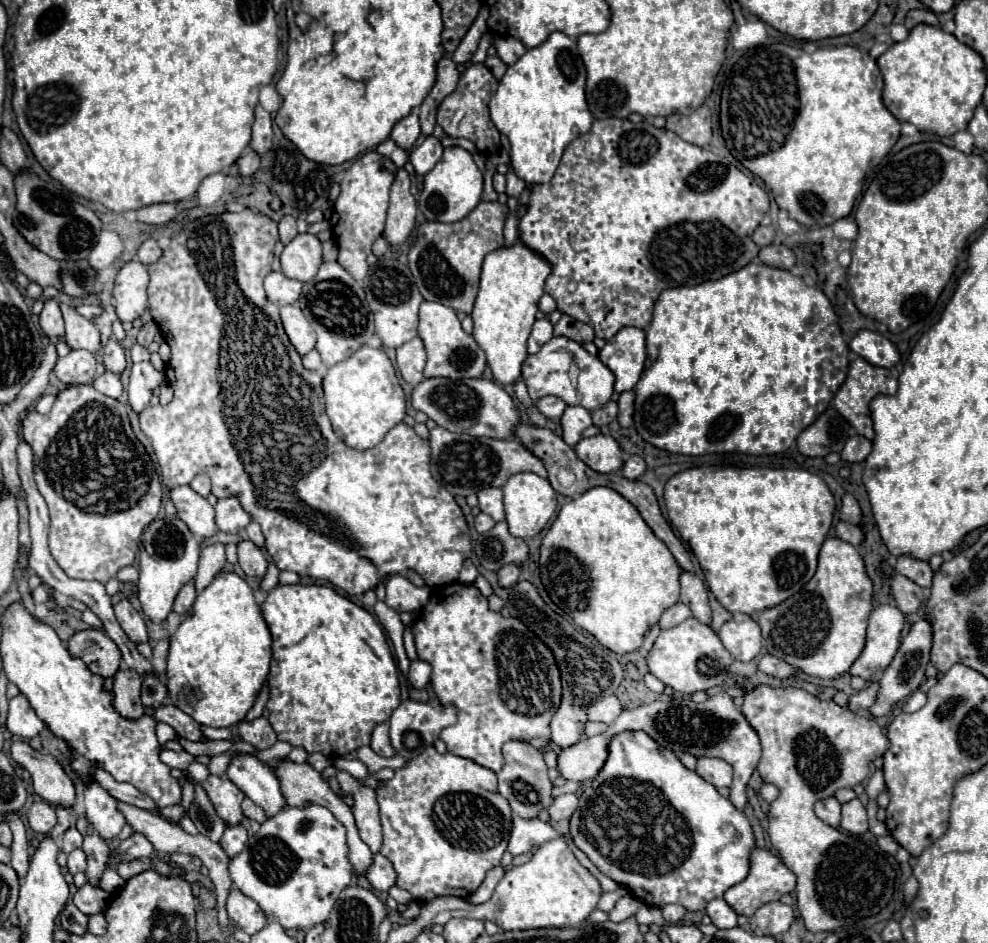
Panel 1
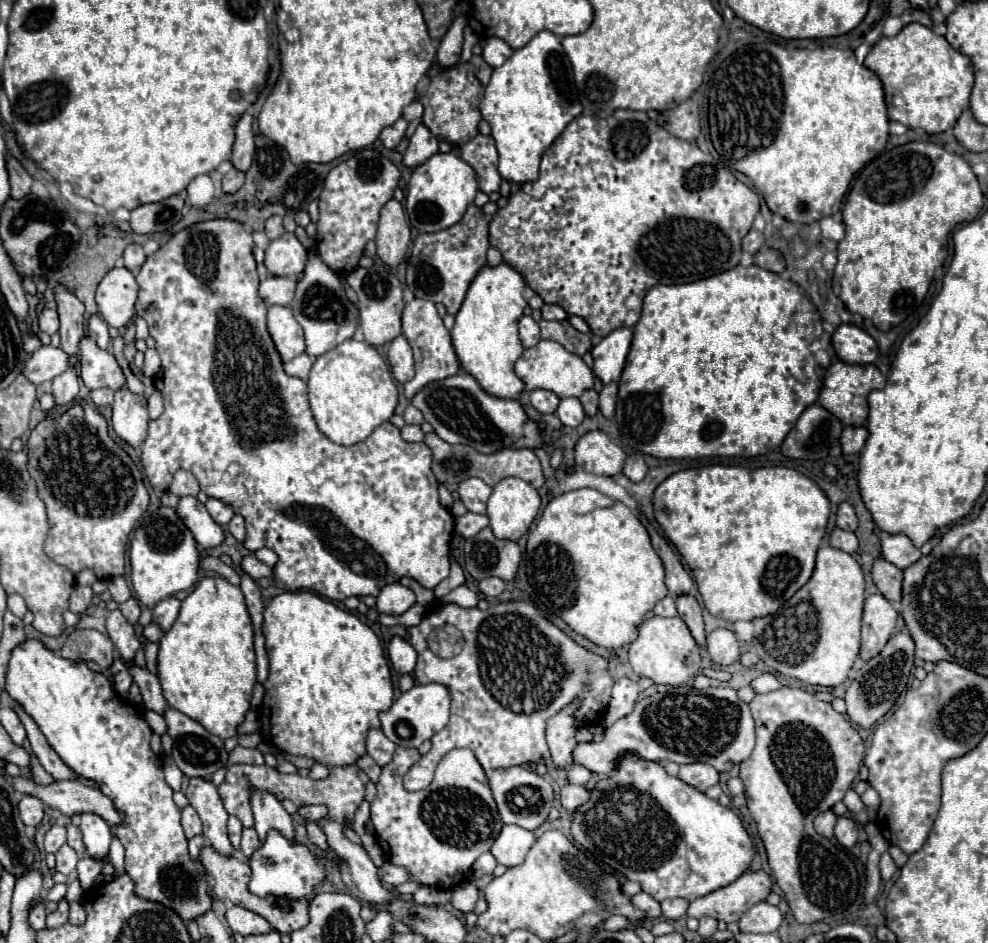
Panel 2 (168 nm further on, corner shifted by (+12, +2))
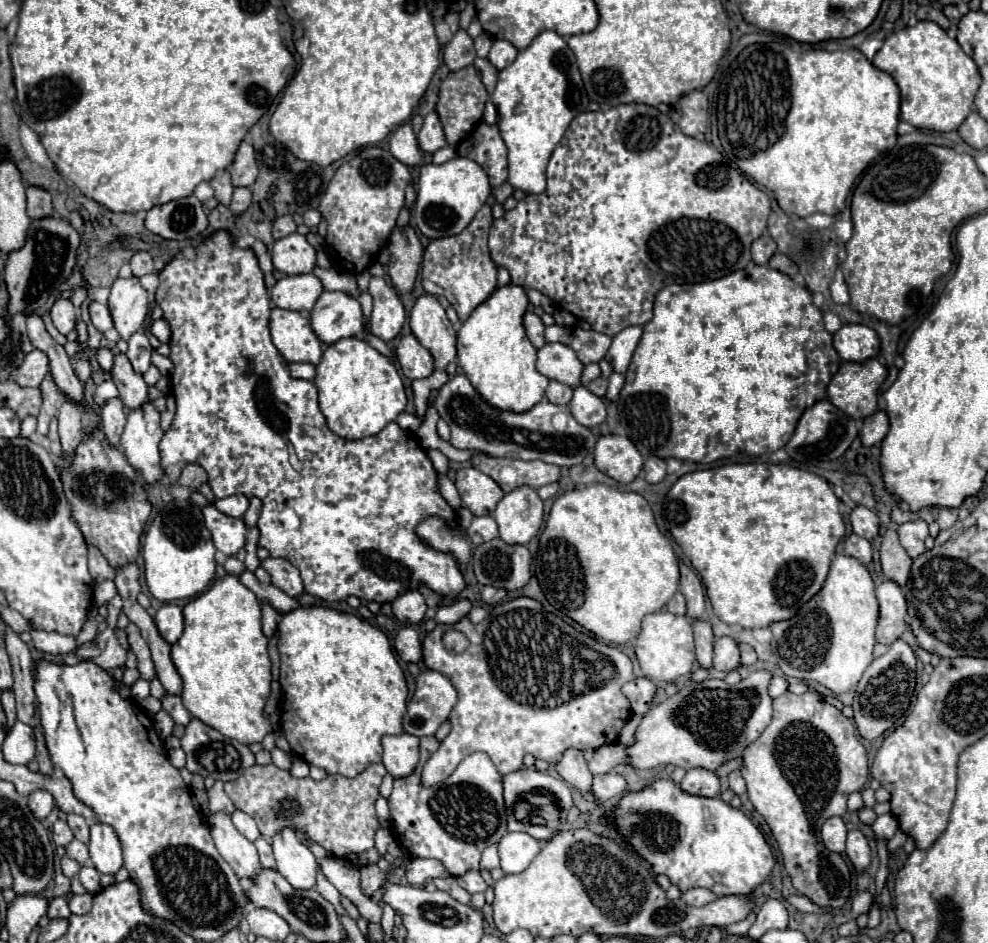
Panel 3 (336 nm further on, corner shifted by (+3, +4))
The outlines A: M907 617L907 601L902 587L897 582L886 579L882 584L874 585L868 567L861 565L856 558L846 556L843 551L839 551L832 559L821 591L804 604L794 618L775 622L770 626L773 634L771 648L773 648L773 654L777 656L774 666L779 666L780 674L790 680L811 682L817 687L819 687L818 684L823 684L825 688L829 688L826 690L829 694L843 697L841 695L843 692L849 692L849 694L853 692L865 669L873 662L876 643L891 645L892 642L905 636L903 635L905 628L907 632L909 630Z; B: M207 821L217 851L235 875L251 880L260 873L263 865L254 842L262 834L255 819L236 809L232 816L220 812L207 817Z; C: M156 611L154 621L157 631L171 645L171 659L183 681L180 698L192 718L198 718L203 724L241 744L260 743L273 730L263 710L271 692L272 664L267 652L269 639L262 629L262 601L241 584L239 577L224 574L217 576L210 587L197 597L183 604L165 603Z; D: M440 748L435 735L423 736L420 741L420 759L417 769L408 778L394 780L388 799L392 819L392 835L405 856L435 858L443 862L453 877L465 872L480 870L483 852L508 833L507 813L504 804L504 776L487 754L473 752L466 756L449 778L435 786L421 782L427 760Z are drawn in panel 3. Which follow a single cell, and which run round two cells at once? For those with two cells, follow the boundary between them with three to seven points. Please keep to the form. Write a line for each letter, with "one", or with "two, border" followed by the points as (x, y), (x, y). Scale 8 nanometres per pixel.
A: two, border (876, 585), (875, 596), (879, 608), (875, 626), (877, 642)
B: two, border (230, 816), (232, 823), (253, 842)
C: two, border (181, 604), (183, 617), (182, 633), (172, 645)
D: one

